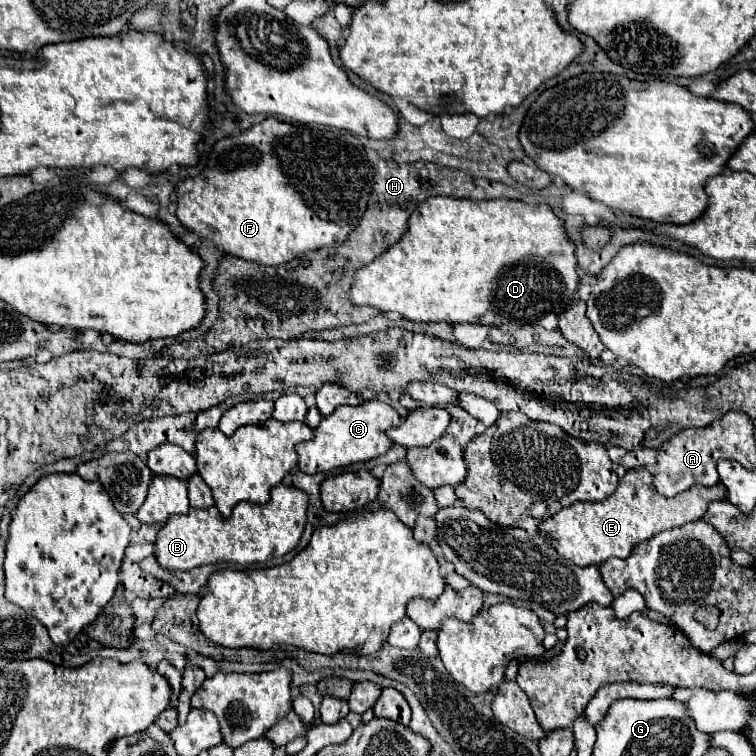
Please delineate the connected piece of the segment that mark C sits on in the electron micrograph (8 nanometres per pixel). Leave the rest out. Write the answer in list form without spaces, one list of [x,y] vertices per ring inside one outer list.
[[[378,399],[364,401],[362,405],[356,405],[356,407],[350,407],[350,405],[338,407],[332,415],[320,421],[320,425],[314,431],[314,439],[296,445],[298,469],[302,473],[314,475],[314,473],[332,471],[338,467],[348,467],[360,461],[376,459],[392,447],[392,441],[386,435],[386,431],[391,427],[398,427],[400,423],[400,415],[388,403],[382,403]]]

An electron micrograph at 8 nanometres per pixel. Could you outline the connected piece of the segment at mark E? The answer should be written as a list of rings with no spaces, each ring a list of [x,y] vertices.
[[[644,467],[630,469],[626,475],[620,479],[616,493],[612,493],[608,499],[592,503],[572,503],[570,507],[564,507],[550,519],[546,519],[540,525],[540,531],[546,535],[554,537],[554,547],[556,551],[570,559],[572,563],[586,567],[586,565],[600,565],[610,557],[626,559],[636,545],[642,541],[674,527],[682,527],[690,521],[696,521],[704,515],[708,509],[710,501],[716,499],[726,499],[728,491],[724,485],[712,485],[712,487],[702,487],[696,485],[672,499],[656,493],[652,489],[652,473]]]

